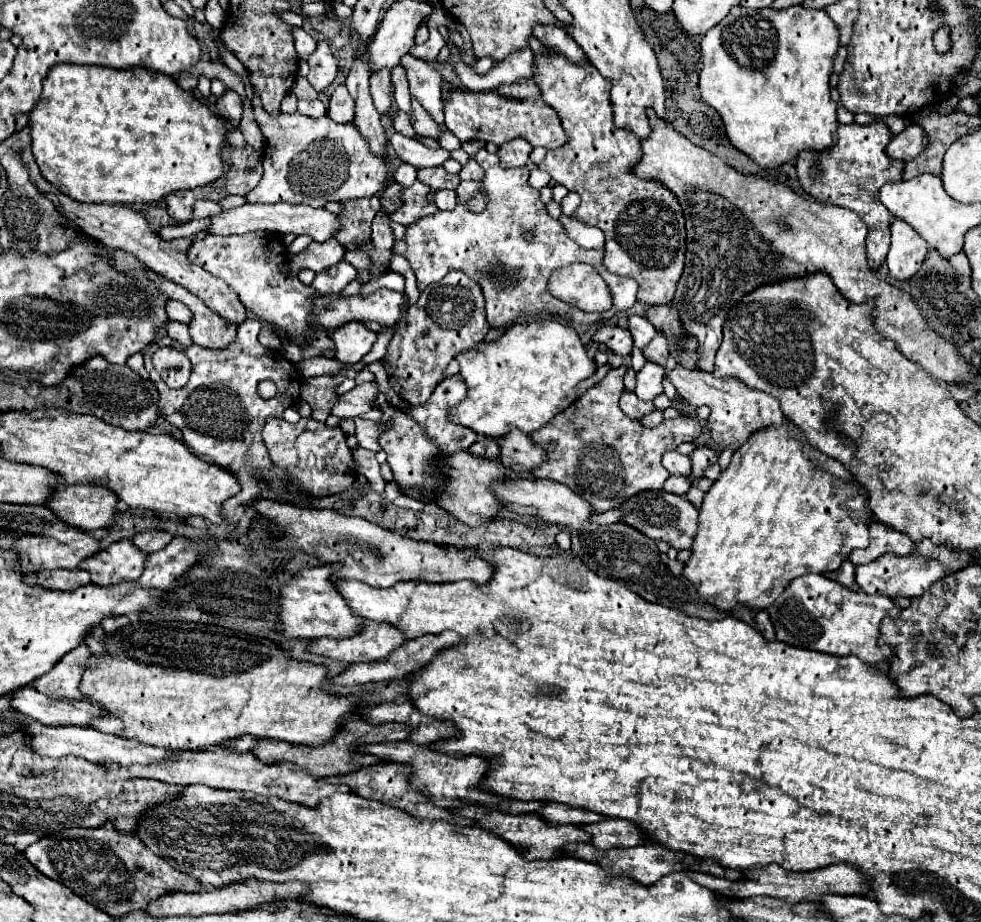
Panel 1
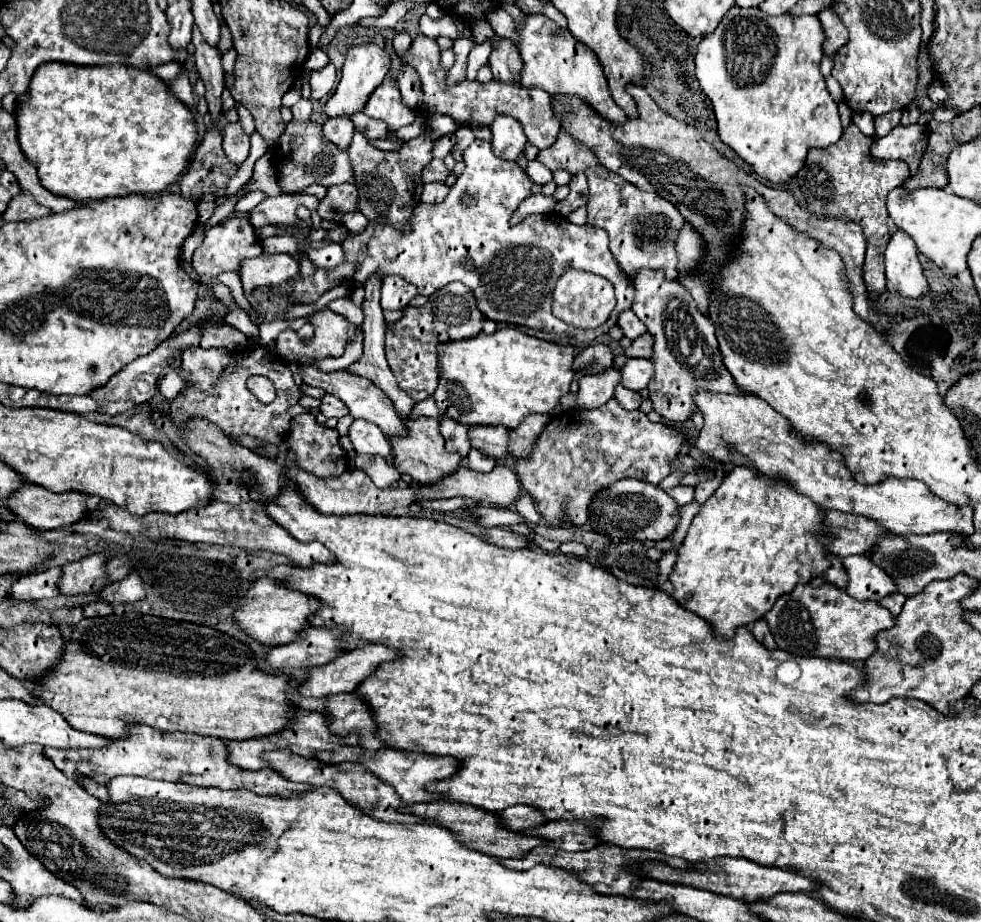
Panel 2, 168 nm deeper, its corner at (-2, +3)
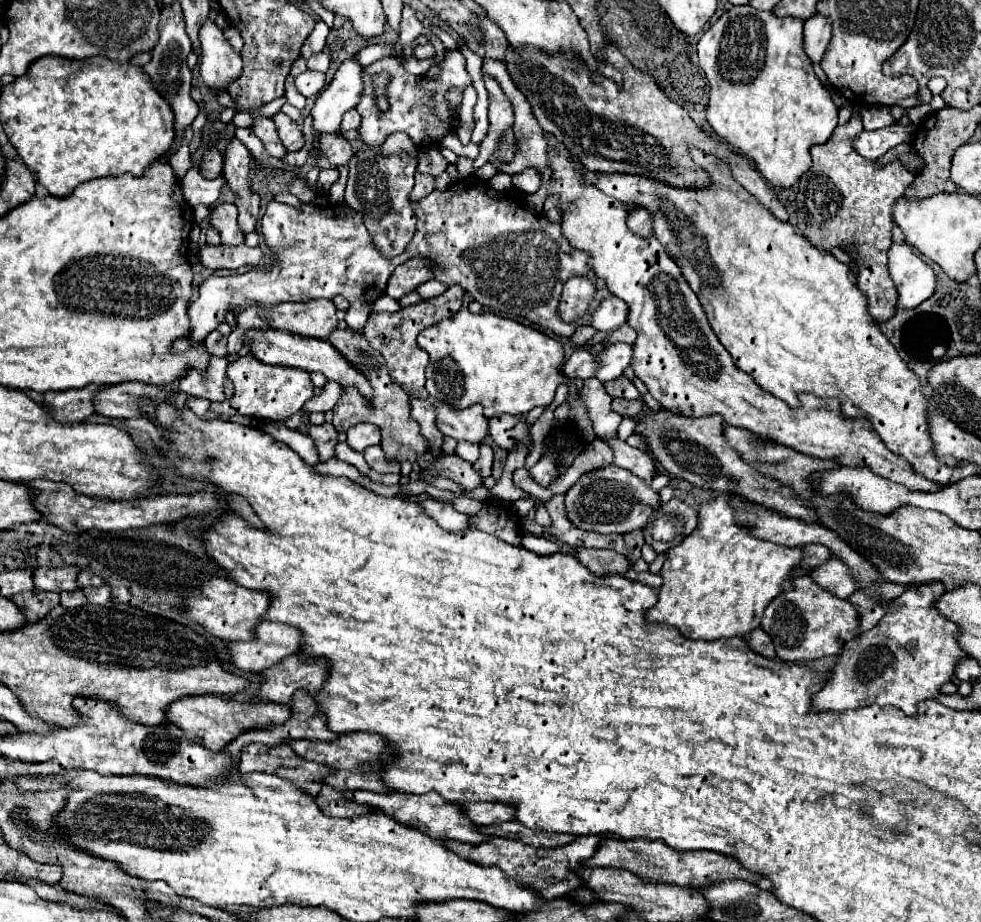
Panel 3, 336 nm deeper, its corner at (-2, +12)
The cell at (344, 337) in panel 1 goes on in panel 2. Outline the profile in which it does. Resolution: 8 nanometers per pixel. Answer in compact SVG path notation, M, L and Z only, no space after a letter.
M322 309L308 317L308 321L314 327L312 339L300 339L294 329L286 329L276 339L276 349L280 355L298 355L298 357L310 357L310 359L322 359L322 357L340 357L344 353L344 345L348 339L360 329L342 315Z

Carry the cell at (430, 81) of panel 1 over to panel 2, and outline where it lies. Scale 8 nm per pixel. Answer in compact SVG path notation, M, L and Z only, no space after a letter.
M396 33L392 39L392 47L398 55L404 55L406 49L410 47L410 43L412 43L412 37L408 33Z

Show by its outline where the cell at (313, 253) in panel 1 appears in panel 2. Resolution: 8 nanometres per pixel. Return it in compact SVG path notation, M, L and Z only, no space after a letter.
M262 253L254 259L244 259L240 267L240 279L247 300L256 307L255 298L252 296L253 289L262 285L280 285L292 279L298 273L298 263L292 255L268 255Z

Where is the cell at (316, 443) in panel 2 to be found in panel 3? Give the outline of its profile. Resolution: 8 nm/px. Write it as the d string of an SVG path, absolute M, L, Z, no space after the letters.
M308 422L306 430L308 430L308 436L314 440L320 462L334 458L334 446L338 444L338 432L334 430L334 426L328 424L328 422L324 422L320 426L314 426L314 424Z

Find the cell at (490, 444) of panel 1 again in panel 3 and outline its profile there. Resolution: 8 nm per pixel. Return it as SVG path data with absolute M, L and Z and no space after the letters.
M488 444L480 446L480 458L474 462L474 468L478 470L478 474L482 474L484 478L490 476L492 470L492 448Z

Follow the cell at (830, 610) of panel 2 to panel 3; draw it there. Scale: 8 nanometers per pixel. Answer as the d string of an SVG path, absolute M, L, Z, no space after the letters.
M798 576L792 580L794 588L784 590L778 598L768 604L762 616L762 628L772 636L776 654L782 660L800 662L816 660L822 656L840 654L846 640L858 634L858 610L852 602L836 598L828 590L822 590L810 576Z

